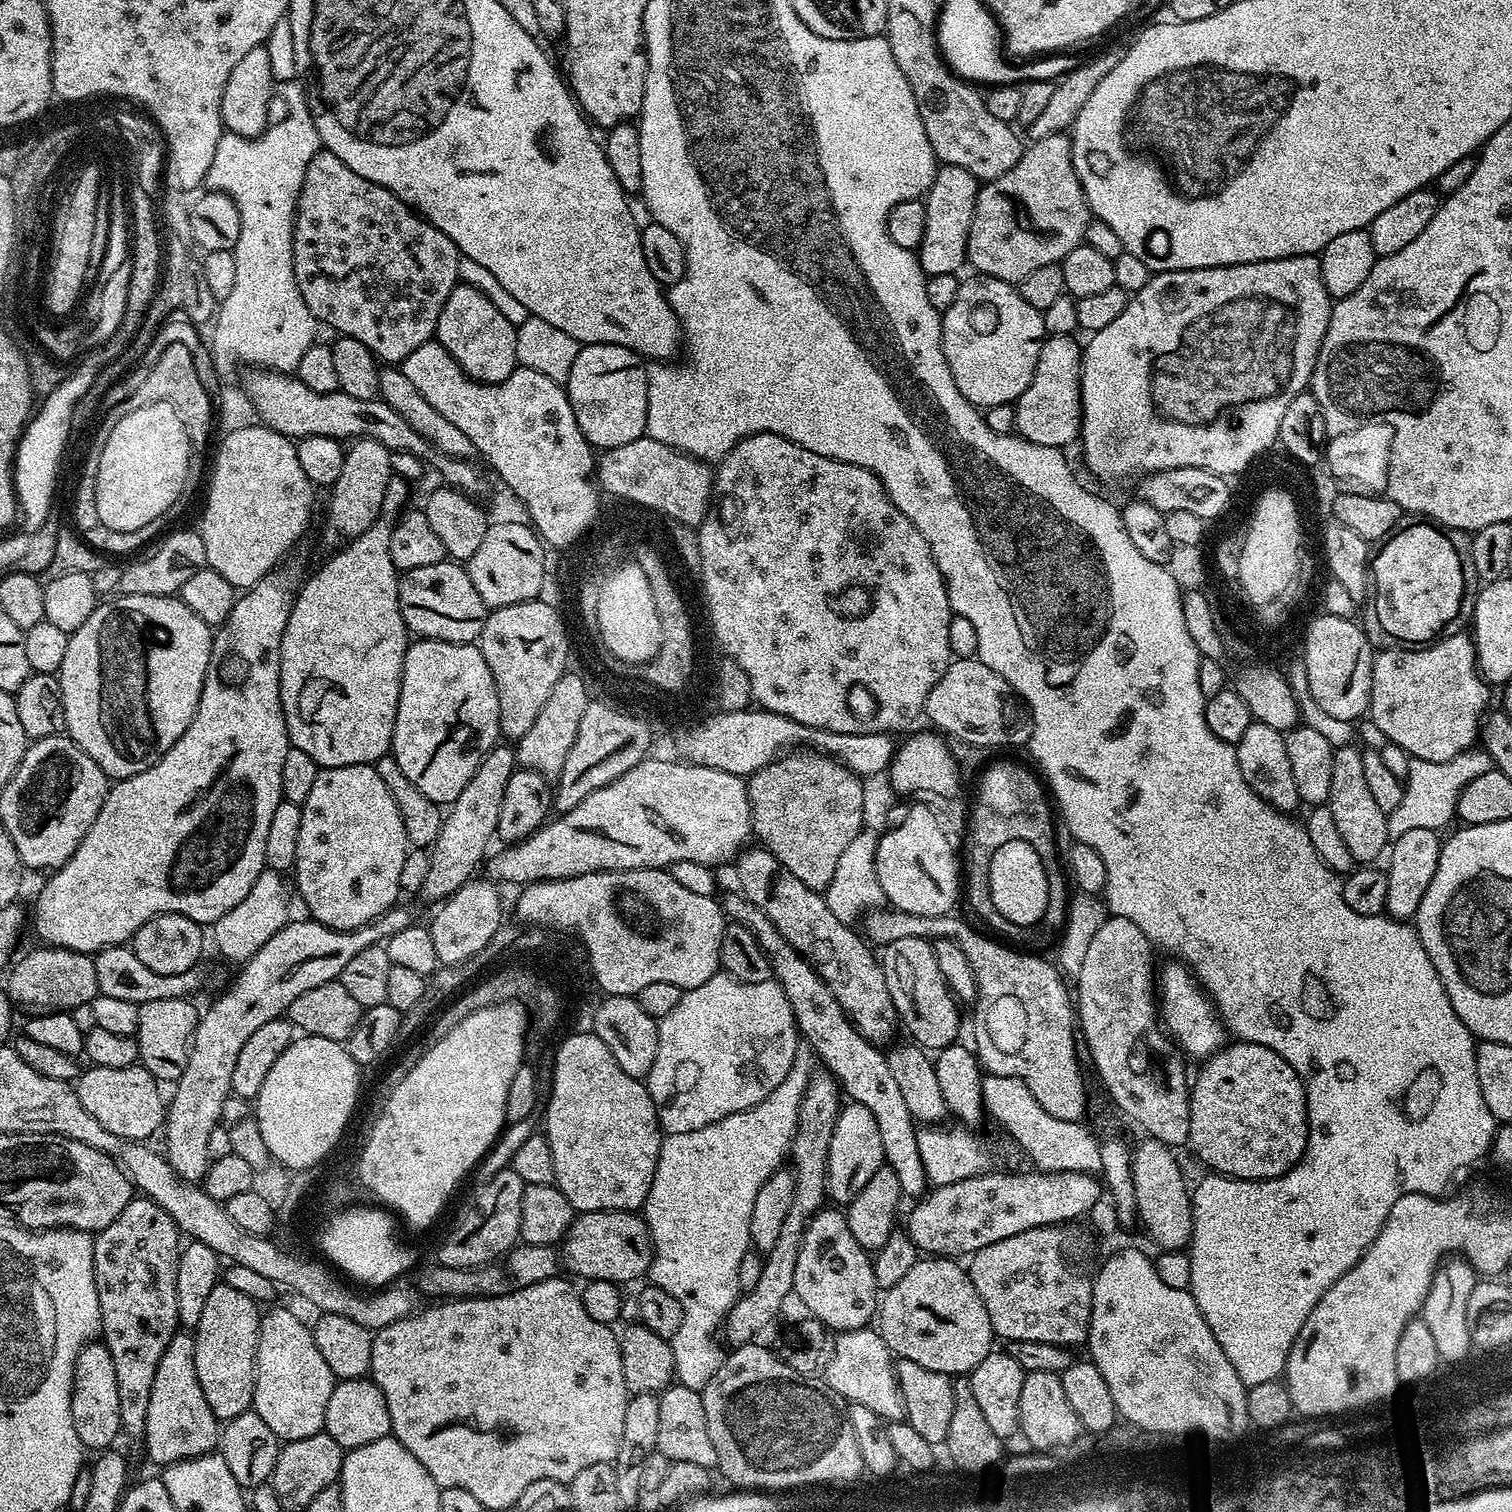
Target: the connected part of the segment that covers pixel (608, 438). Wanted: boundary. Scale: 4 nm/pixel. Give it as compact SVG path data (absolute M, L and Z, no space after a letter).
M585 344L572 357L572 365L570 366L570 374L568 375L568 383L566 385L568 393L568 401L574 410L574 418L578 422L580 432L596 450L607 450L617 448L618 446L626 446L626 442L634 442L639 436L645 435L648 423L646 422L646 402L648 401L648 369L645 361L640 353L632 352L626 346L618 346L617 344Z

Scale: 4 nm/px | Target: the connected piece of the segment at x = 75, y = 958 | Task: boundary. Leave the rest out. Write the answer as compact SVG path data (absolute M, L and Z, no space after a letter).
M52 945L38 946L13 963L9 969L6 991L15 1005L28 1008L27 1011L59 1012L72 1011L80 1005L91 1004L99 995L98 976L95 973L92 956L86 952L71 951Z

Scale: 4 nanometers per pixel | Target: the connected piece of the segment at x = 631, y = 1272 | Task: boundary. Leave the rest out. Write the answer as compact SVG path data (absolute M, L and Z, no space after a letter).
M581 1212L573 1219L572 1227L562 1241L562 1260L566 1268L573 1272L571 1275L581 1276L581 1281L605 1280L627 1286L631 1280L636 1280L639 1276L648 1276L648 1267L652 1264L650 1230L643 1215L636 1212Z

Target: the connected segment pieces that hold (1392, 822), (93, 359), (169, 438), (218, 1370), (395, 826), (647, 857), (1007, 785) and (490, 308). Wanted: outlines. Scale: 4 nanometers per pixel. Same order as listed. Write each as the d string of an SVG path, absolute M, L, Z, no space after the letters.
M1471 751L1456 755L1446 762L1429 762L1426 759L1409 757L1407 774L1404 777L1405 790L1402 802L1390 813L1387 813L1387 836L1389 841L1402 838L1408 830L1434 829L1436 831L1455 819L1458 794L1466 783L1472 782L1478 774L1490 770L1487 759L1477 760Z
M101 346L89 347L86 354L81 358L80 364L74 372L69 371L62 382L58 384L47 396L47 403L42 404L43 411L39 419L33 424L27 439L24 439L22 451L19 457L19 499L17 507L22 515L20 522L25 531L36 532L37 528L48 516L52 514L52 498L56 490L56 478L58 466L62 454L66 448L68 436L71 437L72 407L77 400L82 398L88 388L92 386L95 377L99 375L102 368L108 365L110 360L102 358Z
M158 402L126 414L110 430L98 458L96 505L100 524L110 530L132 531L164 516L174 498L182 494L191 449L186 426L173 404Z
M223 1282L216 1283L206 1297L202 1318L198 1318L194 1329L194 1370L198 1370L198 1386L202 1386L217 1421L238 1418L238 1414L252 1408L261 1315L256 1301Z
M373 765L321 768L300 813L302 827L298 829L298 858L294 877L311 919L334 930L352 932L397 907L399 900L396 899L402 896L399 886L402 864L407 858L410 845L402 826L402 814L398 814L398 806L394 798L390 798L386 782L378 778Z
M644 759L638 766L626 770L622 778L582 798L574 810L559 813L555 817L557 820L549 819L525 840L509 843L501 852L493 851L486 860L487 879L501 885L527 886L537 884L539 880L565 880L591 872L621 872L631 868L667 869L683 860L709 866L724 864L727 860L728 863L735 861L754 836L752 807L748 801L745 777L735 776L726 770L714 770L705 764L658 759Z
M989 764L979 773L980 789L976 792L976 805L973 808L971 806L970 815L967 817L968 857L965 860L963 857L962 860L962 892L966 900L968 896L969 906L982 919L995 921L996 907L990 894L990 862L994 858L994 850L998 850L1000 844L1005 844L1007 840L1021 840L1032 844L1034 850L1040 848L1039 852L1048 856L1046 874L1048 890L1053 897L1063 894L1066 875L1056 851L1056 829L1054 821L1052 822L1054 808L1041 777L1031 767L1023 768L1020 764L992 764L989 768L988 766Z
M463 282L446 298L446 306L442 306L442 314L438 314L438 326L434 337L463 368L464 373L479 384L497 384L518 367L516 362L516 330L517 325L506 322L502 310L494 306L474 286Z

